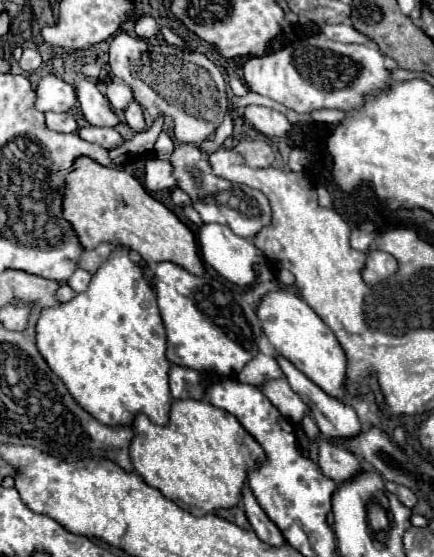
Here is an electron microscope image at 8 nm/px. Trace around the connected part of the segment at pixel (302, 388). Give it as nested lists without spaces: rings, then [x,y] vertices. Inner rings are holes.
[[[276,356],[278,366],[284,372],[284,378],[288,380],[290,388],[304,398],[308,404],[322,436],[326,438],[350,438],[360,432],[360,422],[352,406],[344,404],[338,398],[328,396],[324,390],[320,390],[312,380],[308,380],[290,360],[284,356]]]

